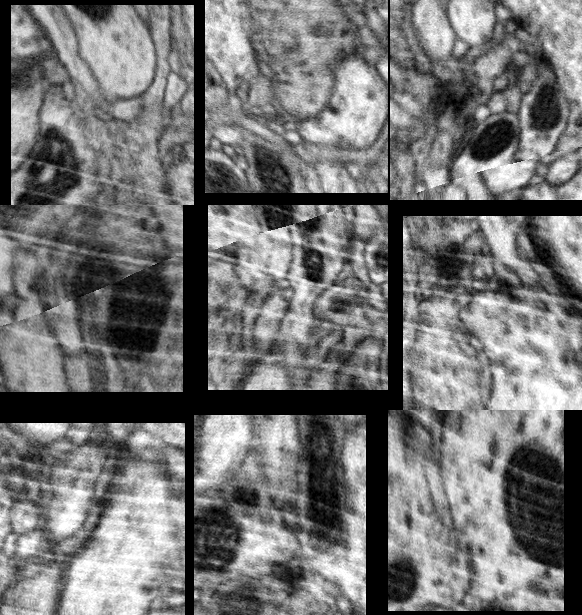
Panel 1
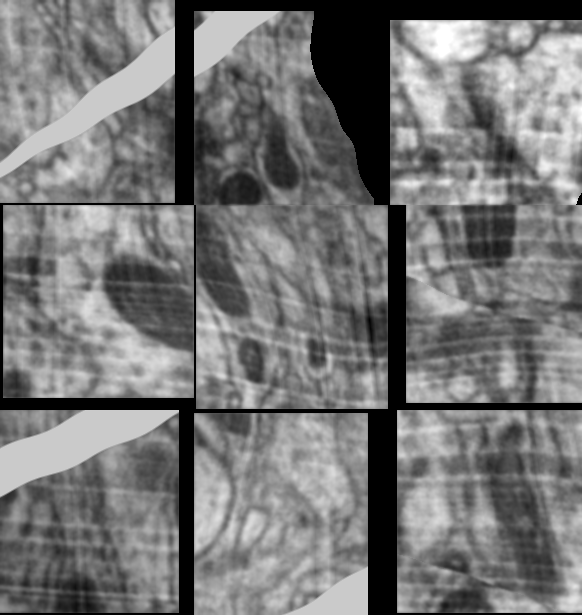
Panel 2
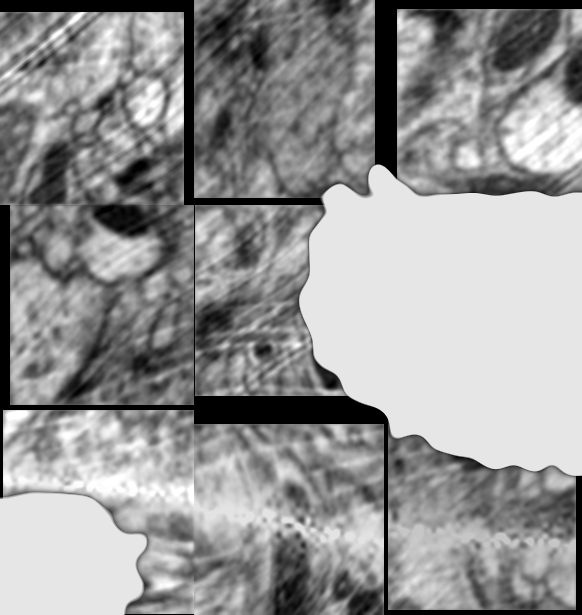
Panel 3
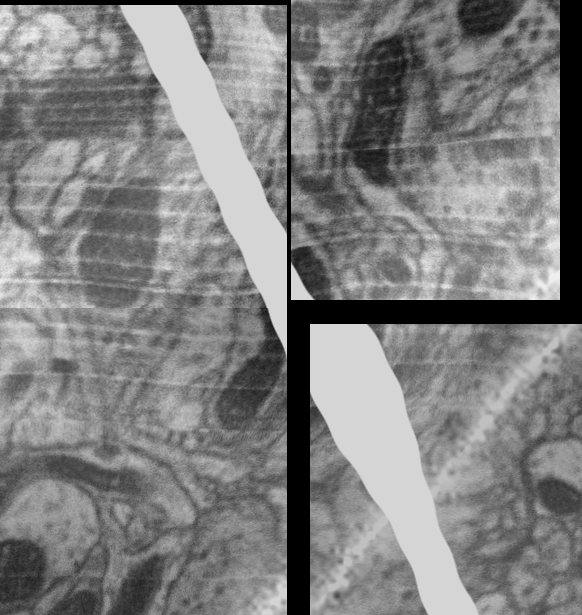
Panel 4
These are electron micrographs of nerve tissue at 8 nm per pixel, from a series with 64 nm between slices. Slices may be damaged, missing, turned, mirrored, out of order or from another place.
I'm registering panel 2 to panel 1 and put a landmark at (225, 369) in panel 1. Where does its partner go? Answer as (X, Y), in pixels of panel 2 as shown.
(558, 273)

